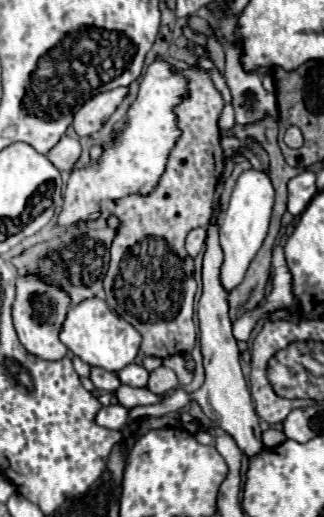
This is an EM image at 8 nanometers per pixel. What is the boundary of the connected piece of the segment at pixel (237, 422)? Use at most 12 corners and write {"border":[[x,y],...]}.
{"border":[[220,202],[206,230],[200,350],[206,382],[174,390],[128,416],[164,416],[196,400],[250,458],[262,430],[240,370],[218,280]]}

